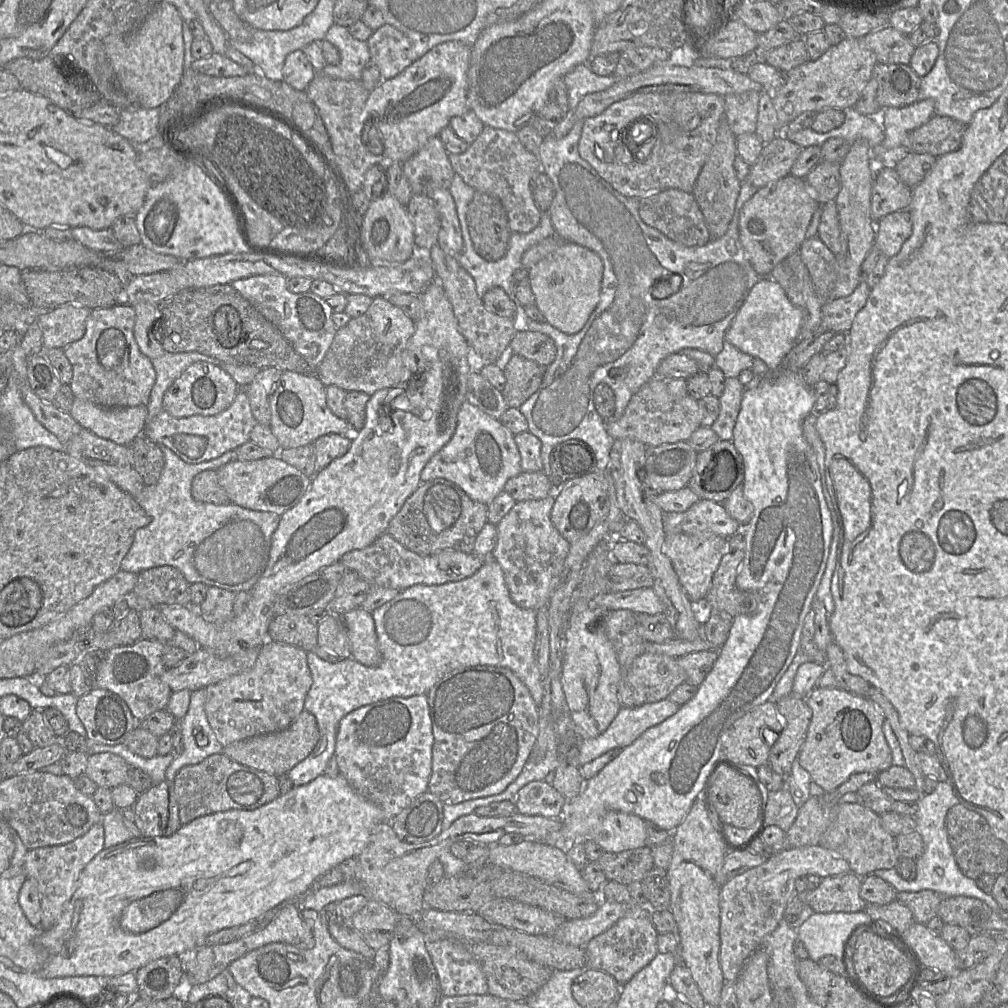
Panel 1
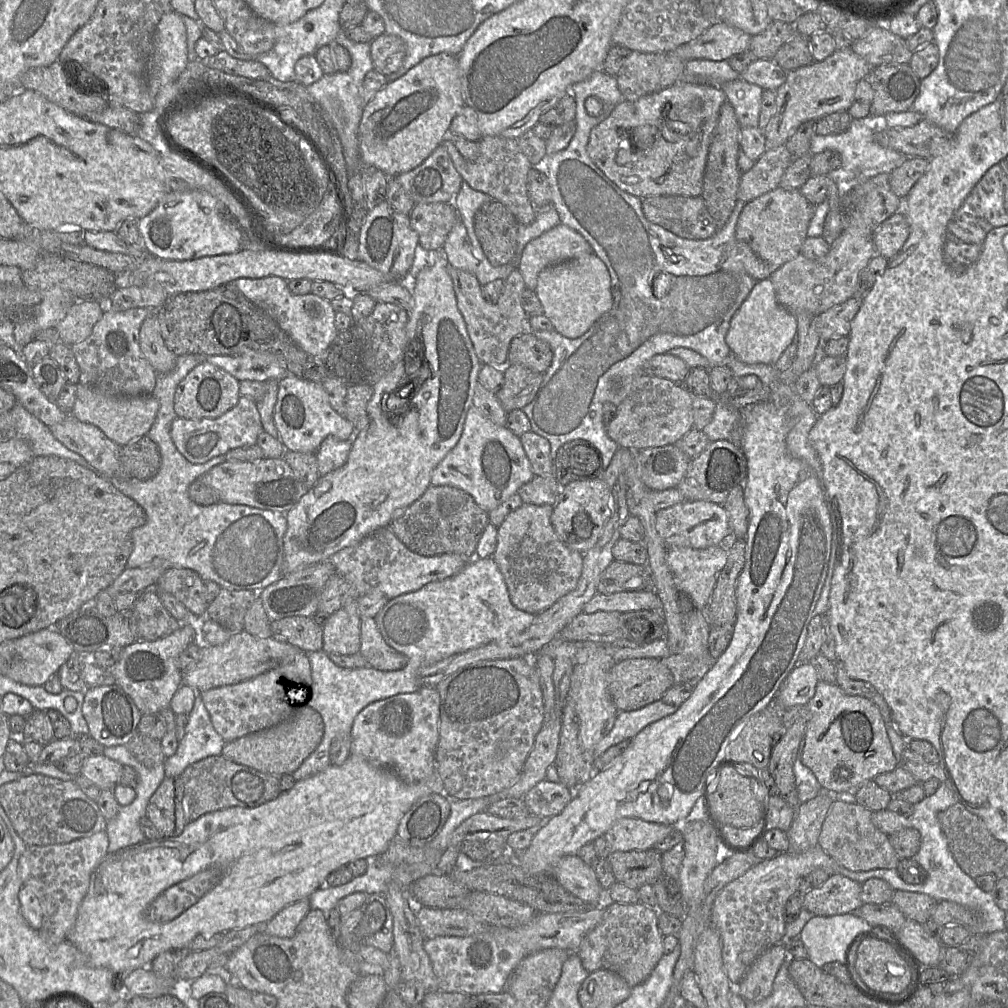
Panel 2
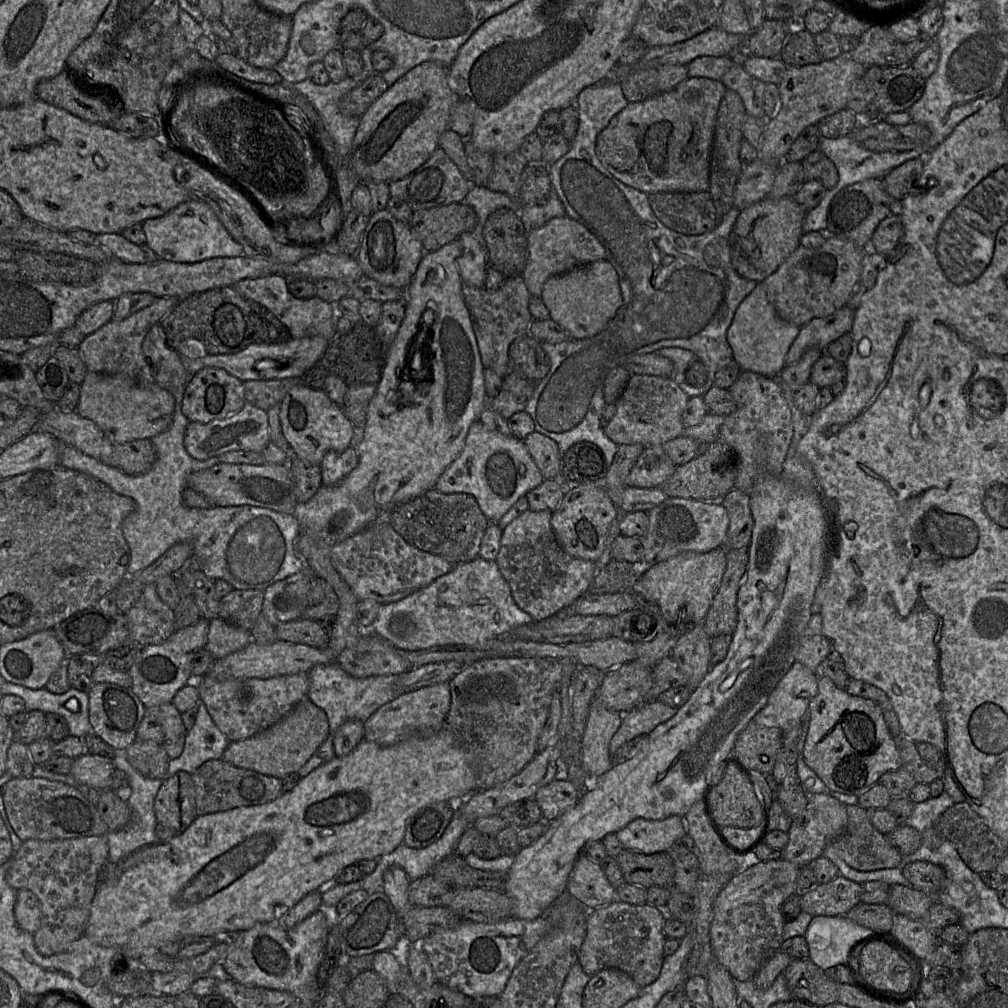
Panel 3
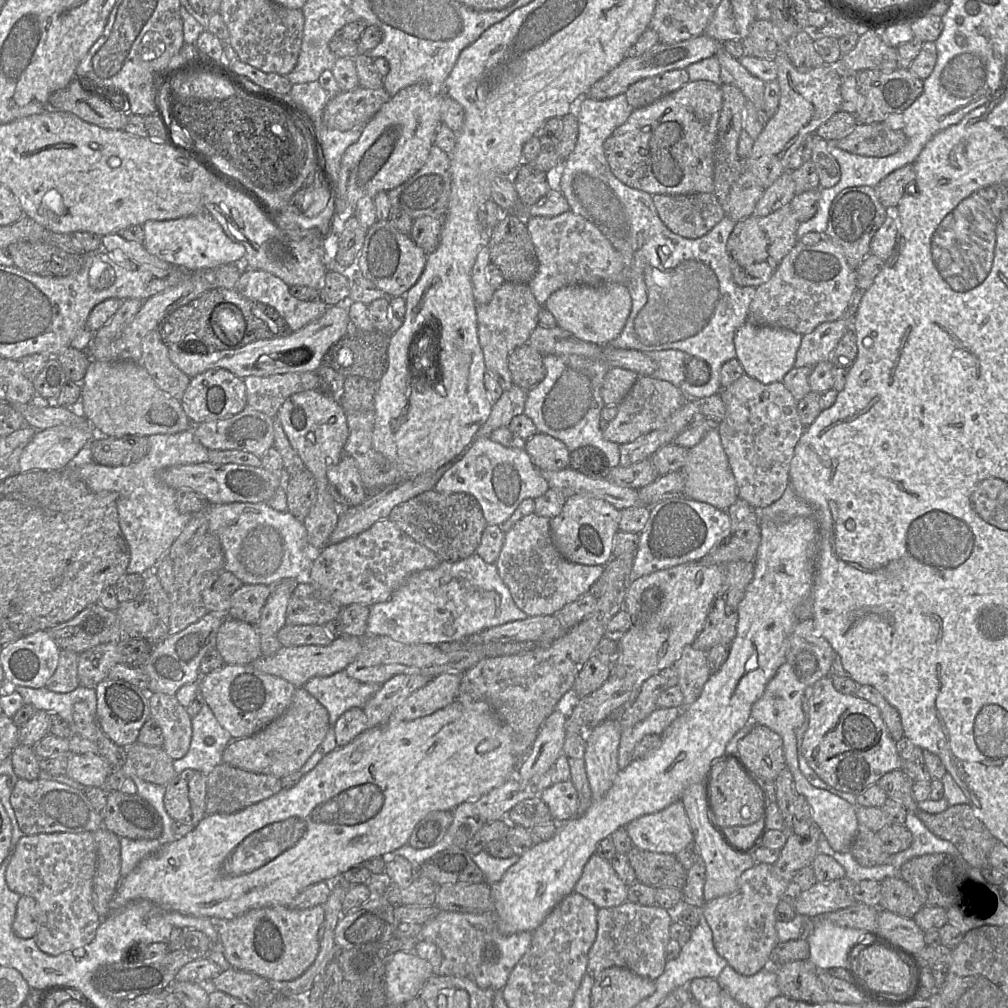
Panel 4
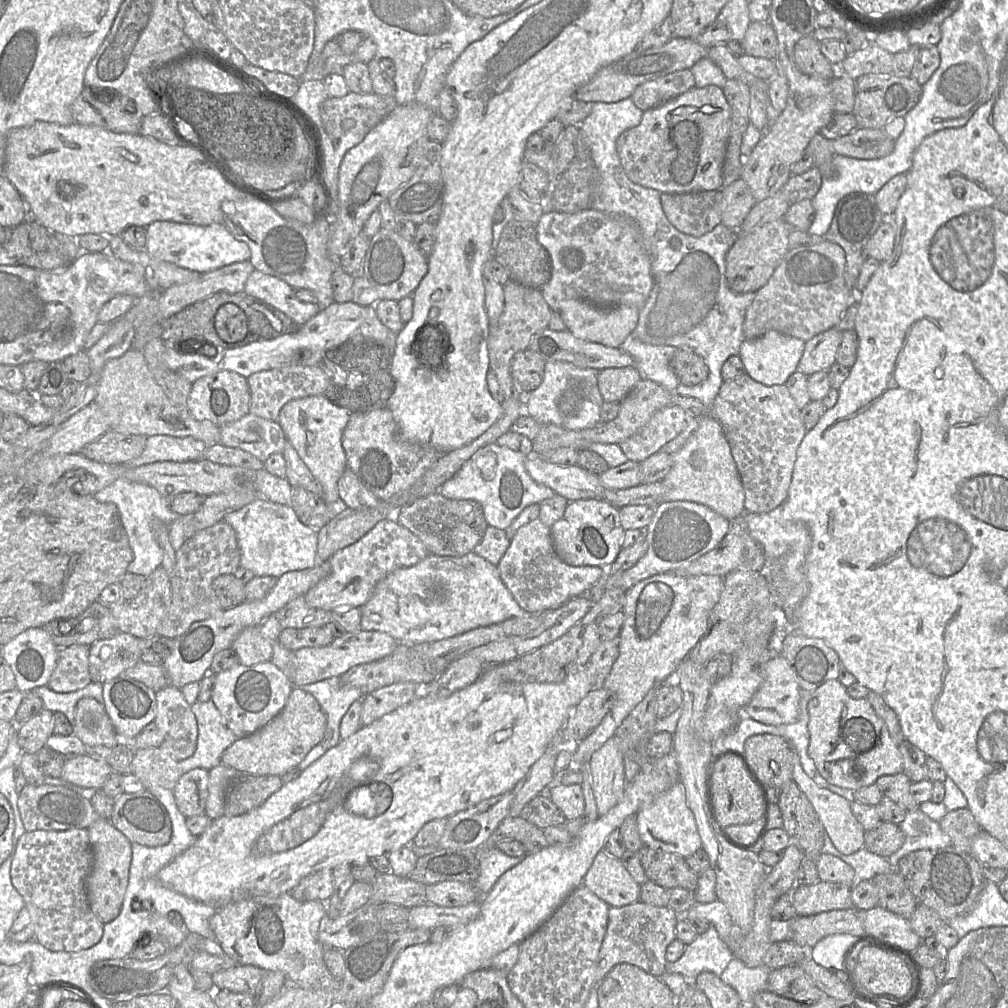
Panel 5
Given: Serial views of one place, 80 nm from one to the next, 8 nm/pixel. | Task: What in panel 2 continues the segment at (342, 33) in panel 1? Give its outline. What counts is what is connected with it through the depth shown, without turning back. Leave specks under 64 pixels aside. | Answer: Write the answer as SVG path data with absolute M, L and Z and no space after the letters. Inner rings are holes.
M341 30L334 43L347 49L351 56L351 67L346 72L337 71L323 75L317 82L306 86L309 94L322 106L329 115L340 139L349 178L363 168L359 148L359 125L362 120L364 103L361 97L361 87L366 74L374 69L371 58L370 43L358 43L349 39L345 30Z

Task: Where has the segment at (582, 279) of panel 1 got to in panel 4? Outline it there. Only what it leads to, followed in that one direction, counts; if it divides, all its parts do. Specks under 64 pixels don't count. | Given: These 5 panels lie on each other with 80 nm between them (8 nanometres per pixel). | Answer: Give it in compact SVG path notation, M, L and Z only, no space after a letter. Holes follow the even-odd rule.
M622 283L571 285L552 293L544 306L553 314L559 327L577 338L598 345L608 345L622 332L631 312L632 298Z

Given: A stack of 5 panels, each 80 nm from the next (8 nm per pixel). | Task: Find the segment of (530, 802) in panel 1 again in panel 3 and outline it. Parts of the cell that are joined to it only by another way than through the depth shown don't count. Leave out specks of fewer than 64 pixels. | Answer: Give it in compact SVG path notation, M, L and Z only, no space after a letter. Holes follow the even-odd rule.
M553 780L541 787L533 797L545 822L552 822L572 808L580 798L580 791L570 780Z

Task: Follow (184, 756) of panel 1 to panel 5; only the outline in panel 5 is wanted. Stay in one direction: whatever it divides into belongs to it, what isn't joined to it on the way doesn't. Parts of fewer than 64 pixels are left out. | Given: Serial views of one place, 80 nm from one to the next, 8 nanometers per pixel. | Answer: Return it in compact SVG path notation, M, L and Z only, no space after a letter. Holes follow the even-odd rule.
M211 699L195 702L191 708L198 727L197 746L192 756L178 762L183 774L195 768L212 770L222 763L224 750L238 739Z

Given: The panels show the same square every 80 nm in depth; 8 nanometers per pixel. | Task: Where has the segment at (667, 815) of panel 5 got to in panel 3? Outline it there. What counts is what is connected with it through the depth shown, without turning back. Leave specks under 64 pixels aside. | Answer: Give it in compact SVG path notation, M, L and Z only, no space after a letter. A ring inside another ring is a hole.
M673 815L662 820L637 818L615 834L624 849L653 854L666 852L687 834L687 828L683 817Z

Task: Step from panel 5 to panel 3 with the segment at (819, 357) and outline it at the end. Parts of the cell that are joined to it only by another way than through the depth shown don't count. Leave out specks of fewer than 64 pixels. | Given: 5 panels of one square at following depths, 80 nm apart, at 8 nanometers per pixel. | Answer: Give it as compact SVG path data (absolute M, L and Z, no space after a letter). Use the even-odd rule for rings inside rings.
M845 305L829 316L814 318L801 326L787 352L785 366L795 364L809 348L825 350L830 343L850 332L854 314L855 311Z

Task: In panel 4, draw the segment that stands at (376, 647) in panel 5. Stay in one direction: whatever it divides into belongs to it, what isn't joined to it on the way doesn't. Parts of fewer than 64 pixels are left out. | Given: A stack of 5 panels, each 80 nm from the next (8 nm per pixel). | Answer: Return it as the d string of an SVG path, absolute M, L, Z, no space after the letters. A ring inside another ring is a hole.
M341 636L334 639L334 641L327 646L282 646L275 654L269 656L261 655L248 665L251 665L262 673L281 677L298 688L303 687L311 678L330 676L337 672L344 671L345 668L355 660L360 651L360 637Z

